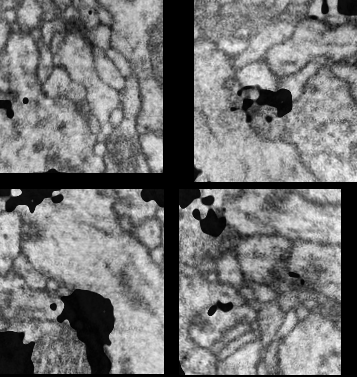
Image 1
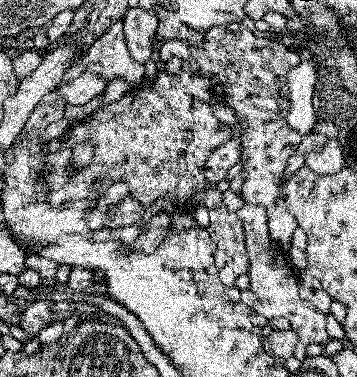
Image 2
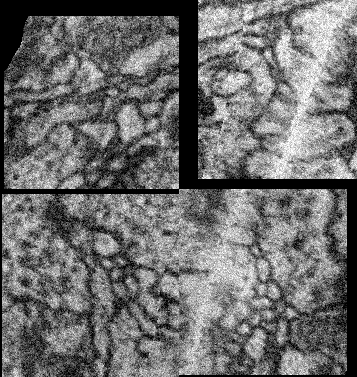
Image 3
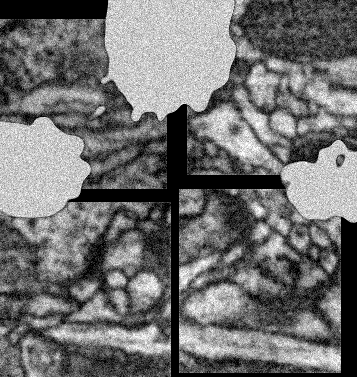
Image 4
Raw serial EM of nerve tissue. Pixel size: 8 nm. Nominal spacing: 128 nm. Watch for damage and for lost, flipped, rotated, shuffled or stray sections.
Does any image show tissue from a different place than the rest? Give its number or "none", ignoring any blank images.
none

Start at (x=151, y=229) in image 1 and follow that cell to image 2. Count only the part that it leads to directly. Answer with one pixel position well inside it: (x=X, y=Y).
(x=130, y=212)

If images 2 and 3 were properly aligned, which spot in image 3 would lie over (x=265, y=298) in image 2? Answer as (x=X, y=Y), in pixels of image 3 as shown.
(x=236, y=269)

